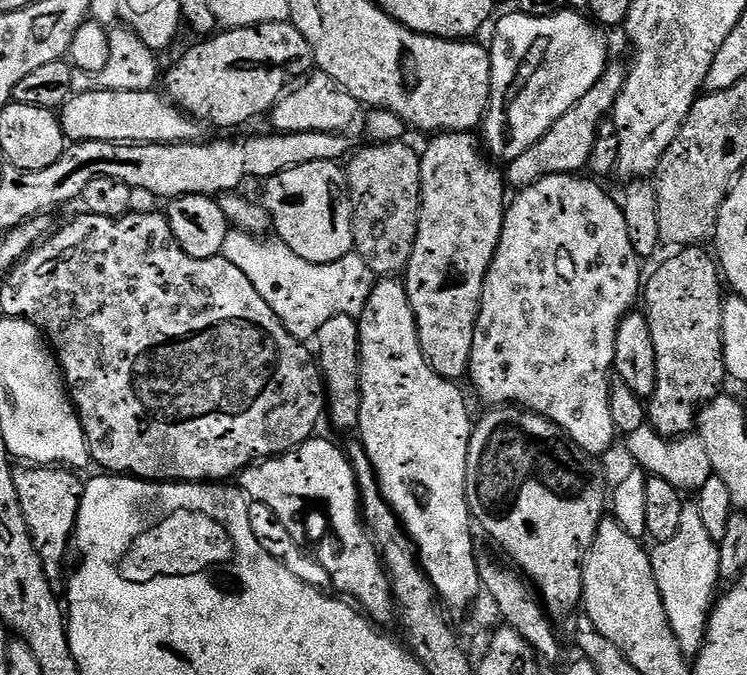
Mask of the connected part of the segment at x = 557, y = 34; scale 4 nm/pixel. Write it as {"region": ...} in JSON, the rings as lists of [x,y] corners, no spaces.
{"region":[[[512,10],[509,16],[498,20],[495,21],[496,37],[490,43],[492,93],[482,125],[482,144],[493,161],[507,162],[518,158],[518,154],[526,154],[526,150],[530,150],[530,146],[534,146],[534,142],[538,142],[538,138],[542,138],[542,134],[570,110],[570,106],[580,101],[582,94],[602,78],[610,57],[605,33],[587,15],[576,10],[565,10],[546,18],[534,18]]]}

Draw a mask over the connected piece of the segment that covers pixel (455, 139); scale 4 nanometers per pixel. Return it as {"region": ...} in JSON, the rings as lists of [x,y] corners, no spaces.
{"region":[[[441,132],[433,135],[432,140],[420,152],[420,221],[418,222],[418,234],[414,242],[414,250],[410,254],[410,262],[403,277],[405,286],[408,288],[410,306],[414,310],[414,318],[418,326],[418,342],[422,346],[422,354],[426,362],[442,378],[447,380],[463,381],[468,374],[468,363],[470,362],[470,350],[474,346],[474,326],[478,322],[478,310],[482,302],[482,286],[486,282],[486,274],[490,270],[490,262],[498,250],[498,242],[502,238],[504,229],[504,210],[506,207],[506,196],[504,200],[504,188],[506,189],[506,176],[500,172],[495,163],[486,155],[479,139],[475,140],[472,132]]]}

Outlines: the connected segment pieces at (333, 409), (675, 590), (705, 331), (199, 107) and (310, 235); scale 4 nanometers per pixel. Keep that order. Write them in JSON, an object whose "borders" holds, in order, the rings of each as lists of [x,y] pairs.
{"borders":[[[[335,316],[318,330],[314,337],[314,348],[318,353],[320,377],[324,380],[326,393],[326,416],[332,419],[332,424],[340,432],[355,433],[360,426],[360,411],[362,410],[362,386],[360,385],[360,325],[353,317]]],[[[694,500],[687,501],[682,510],[681,525],[670,542],[656,544],[651,549],[654,582],[658,582],[658,594],[662,594],[662,606],[666,606],[666,618],[678,646],[686,658],[699,656],[704,648],[704,636],[708,632],[708,617],[712,615],[717,599],[716,584],[721,583],[718,570],[719,543],[706,529]]],[[[684,246],[673,254],[669,260],[664,260],[652,272],[652,277],[647,277],[646,283],[642,288],[642,311],[648,320],[650,326],[650,334],[654,337],[654,354],[658,358],[658,382],[654,394],[646,404],[646,420],[651,424],[654,430],[658,430],[658,434],[663,436],[686,436],[689,435],[697,427],[698,417],[701,408],[714,397],[721,395],[724,382],[726,383],[726,373],[724,371],[723,360],[723,306],[726,299],[725,289],[722,287],[722,273],[718,267],[718,261],[711,251],[707,252],[704,246]]],[[[270,22],[257,24],[255,28],[220,30],[203,42],[196,43],[200,44],[186,49],[180,61],[169,70],[168,77],[163,77],[162,88],[164,84],[163,91],[167,99],[181,112],[187,112],[193,120],[205,125],[213,124],[216,128],[236,128],[239,124],[250,123],[263,112],[264,115],[271,113],[285,89],[293,82],[307,77],[314,68],[312,51],[306,38],[302,38],[302,34],[290,22]]],[[[335,160],[326,162],[306,162],[302,166],[294,166],[290,170],[282,170],[277,176],[263,181],[264,197],[262,203],[272,219],[275,235],[298,258],[306,258],[306,262],[325,264],[338,262],[338,258],[353,255],[352,221],[354,205],[348,190],[348,178],[345,169]]]]}

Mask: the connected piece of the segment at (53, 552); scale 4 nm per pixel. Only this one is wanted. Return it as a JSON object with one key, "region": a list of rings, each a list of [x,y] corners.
{"region":[[[20,466],[14,471],[14,490],[18,490],[18,506],[22,506],[22,518],[30,530],[34,550],[42,558],[46,578],[53,586],[65,579],[64,559],[68,548],[73,547],[76,519],[80,509],[80,499],[84,493],[85,481],[79,480],[77,473],[65,466]]]}

